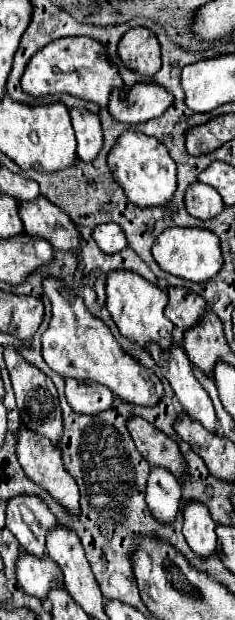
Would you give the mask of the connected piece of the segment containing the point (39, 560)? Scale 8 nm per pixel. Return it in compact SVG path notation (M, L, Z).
M25 551L17 559L17 581L25 593L43 599L49 589L63 585L63 575L51 557L35 557Z

